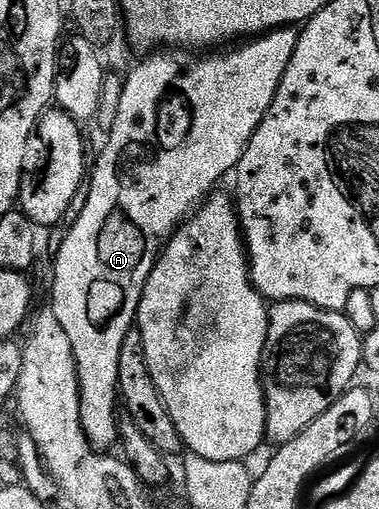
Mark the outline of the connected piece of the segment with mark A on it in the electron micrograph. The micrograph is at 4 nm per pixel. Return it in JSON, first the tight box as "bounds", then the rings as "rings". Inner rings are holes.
{"bounds":[52,28,297,440],"rings":[[[292,28],[272,30],[269,34],[261,34],[235,48],[225,49],[223,52],[212,52],[207,56],[193,56],[188,52],[160,52],[153,55],[149,62],[136,66],[127,71],[128,79],[124,82],[124,91],[120,94],[120,103],[116,106],[116,119],[112,122],[112,131],[108,134],[108,143],[104,151],[96,158],[96,167],[90,170],[90,185],[87,187],[88,199],[76,218],[76,223],[68,230],[60,251],[56,254],[56,275],[52,278],[52,314],[60,325],[59,333],[70,340],[72,355],[76,361],[76,375],[80,381],[80,423],[84,434],[90,440],[96,438],[115,439],[118,434],[118,356],[122,356],[122,344],[126,340],[126,332],[134,328],[138,318],[140,301],[144,295],[144,285],[148,282],[150,272],[156,266],[156,259],[161,250],[167,246],[172,235],[180,229],[182,223],[209,197],[212,186],[220,182],[224,173],[235,171],[240,157],[248,147],[252,133],[262,124],[266,112],[276,95],[278,84],[286,72],[286,64],[290,64],[290,56],[296,47],[297,31]]]}

